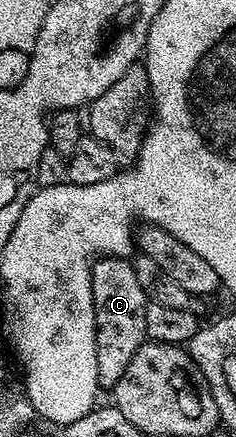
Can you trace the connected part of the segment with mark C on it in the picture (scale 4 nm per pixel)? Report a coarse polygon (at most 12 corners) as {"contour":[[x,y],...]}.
{"contour":[[128,258],[93,265],[97,386],[112,392],[147,342]]}

